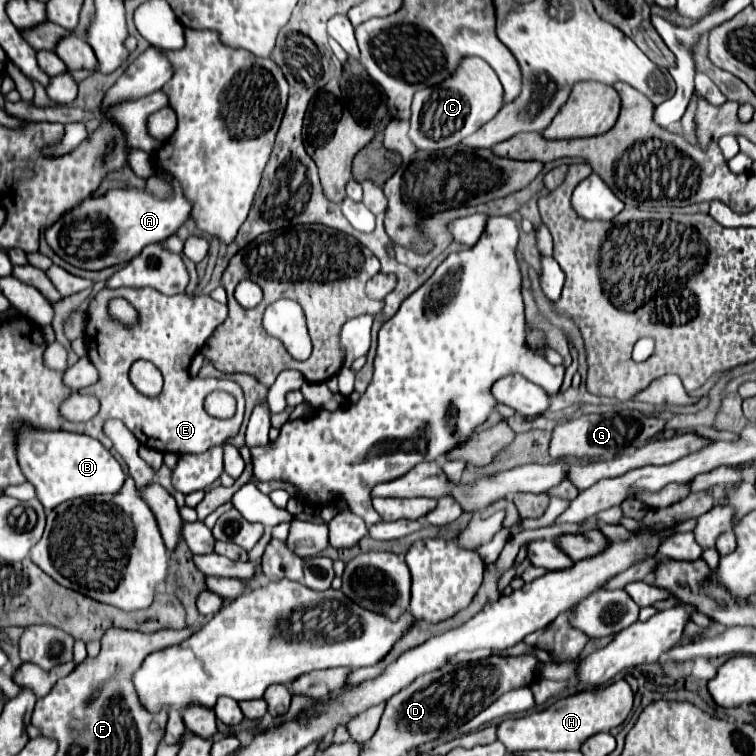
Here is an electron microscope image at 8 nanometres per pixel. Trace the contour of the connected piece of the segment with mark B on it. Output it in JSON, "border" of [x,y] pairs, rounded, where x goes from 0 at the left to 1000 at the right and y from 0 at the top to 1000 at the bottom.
{"border":[[[29,563],[24,569],[21,598],[32,630],[48,643],[50,661],[61,675],[69,675],[95,659],[153,653],[153,648],[159,648],[167,635],[167,627],[161,624],[153,606],[119,577],[95,571],[56,571]]]}

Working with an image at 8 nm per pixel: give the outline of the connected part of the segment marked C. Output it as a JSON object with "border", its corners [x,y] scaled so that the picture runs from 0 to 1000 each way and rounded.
{"border":[[[614,77],[601,101],[577,116],[550,122],[542,156],[542,185],[553,198],[587,198],[608,190],[664,143],[664,114],[656,95],[635,77]]]}

